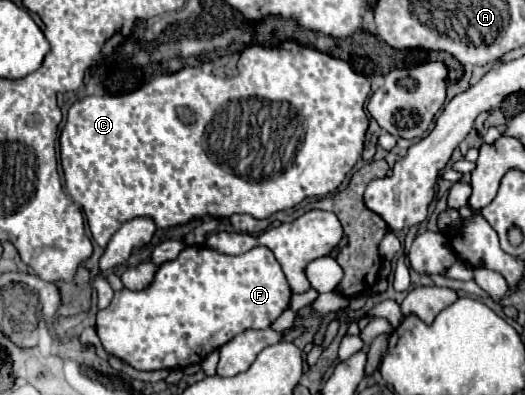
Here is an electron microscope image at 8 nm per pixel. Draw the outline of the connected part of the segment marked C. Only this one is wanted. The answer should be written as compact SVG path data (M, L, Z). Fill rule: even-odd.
M283 42L281 46L277 46L273 50L253 50L253 46L249 46L243 50L241 58L237 56L237 61L238 59L239 62L235 62L233 68L225 68L225 70L213 68L211 64L207 64L207 62L213 61L207 60L203 66L185 67L175 74L157 76L157 78L146 82L143 88L122 94L107 93L100 86L95 94L83 98L83 100L77 100L69 108L67 122L61 130L57 147L58 172L60 176L65 176L65 190L85 212L89 230L101 248L105 248L109 244L111 236L121 228L123 222L137 218L137 216L153 218L157 222L157 228L171 228L177 224L185 224L193 218L203 218L203 216L229 218L231 214L249 214L257 220L265 220L275 212L289 210L289 208L297 206L305 198L325 196L325 194L333 192L345 180L345 176L351 172L351 168L359 162L365 132L369 126L369 118L365 114L365 100L369 96L369 80L365 76L355 74L347 62L333 58L329 54L323 54L315 48L299 46L297 42Z

